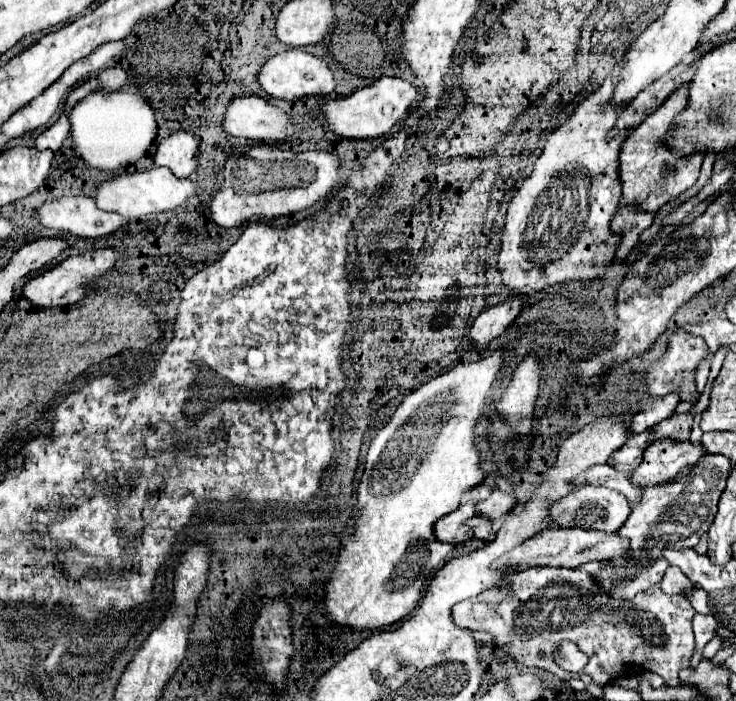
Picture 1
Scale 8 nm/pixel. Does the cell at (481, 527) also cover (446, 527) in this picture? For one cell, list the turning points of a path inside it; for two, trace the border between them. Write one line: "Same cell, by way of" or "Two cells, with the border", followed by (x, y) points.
Two cells, with the border (474, 540), (473, 531), (466, 525), (466, 521), (469, 518), (473, 518), (473, 516), (476, 515)

